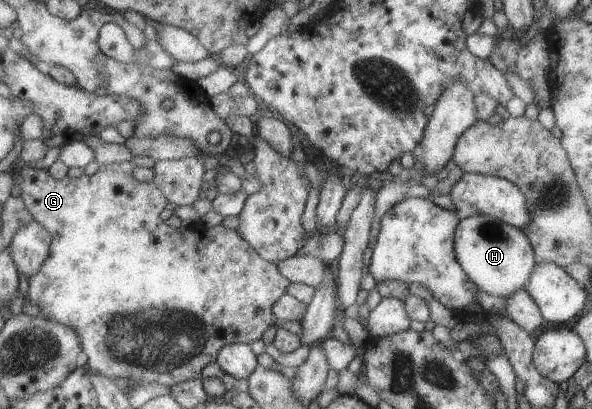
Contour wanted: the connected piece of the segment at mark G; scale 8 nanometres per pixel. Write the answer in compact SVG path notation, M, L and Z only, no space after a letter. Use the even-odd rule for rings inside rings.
M125 161L114 164L102 164L99 165L99 169L92 176L82 175L80 178L66 178L66 179L56 179L47 169L35 169L30 166L25 166L20 172L18 172L18 180L20 180L20 190L21 197L23 198L26 207L32 212L32 215L35 217L35 220L38 220L40 224L44 224L44 228L48 228L48 232L51 233L52 236L52 244L51 244L51 252L50 256L48 256L48 260L38 268L38 272L34 274L34 276L30 276L28 281L28 289L24 294L24 298L26 303L36 304L39 308L39 314L46 316L46 318L50 318L50 320L56 320L56 322L60 322L60 324L64 324L64 326L68 326L68 328L74 328L78 334L76 336L80 336L80 342L82 342L83 350L84 350L84 361L87 362L94 370L97 370L101 375L107 376L110 379L114 379L116 384L121 387L124 386L123 380L126 378L131 378L135 380L139 380L136 384L134 384L134 389L136 389L141 384L146 384L149 382L156 382L158 384L174 387L181 382L192 380L202 376L203 370L210 364L216 363L219 352L226 347L228 344L237 344L237 343L247 343L251 344L256 340L261 340L262 336L266 333L266 330L274 329L276 325L274 324L275 320L278 318L276 314L274 314L274 307L276 303L279 302L280 298L287 294L287 289L291 287L291 281L287 280L283 273L280 271L279 266L276 263L269 262L265 260L252 246L244 240L242 234L238 232L238 229L232 230L226 228L223 224L220 224L213 228L208 228L208 230L204 230L204 232L198 232L196 229L192 227L186 228L183 226L182 228L174 228L171 225L168 225L166 221L162 220L159 216L160 210L166 208L168 206L168 198L164 196L164 192L156 186L154 183L140 183L135 178L134 174L134 165L132 161Z

